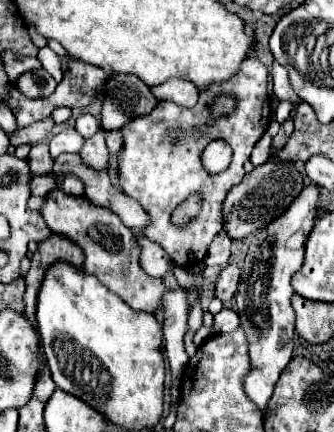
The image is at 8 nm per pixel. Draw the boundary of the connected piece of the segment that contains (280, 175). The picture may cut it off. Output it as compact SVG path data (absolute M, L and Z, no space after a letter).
M269 160L261 166L257 166L253 172L245 174L243 182L229 190L225 202L223 202L223 228L231 240L241 240L257 230L267 228L271 220L279 218L291 202L301 194L303 190L303 176L291 162L281 160Z

